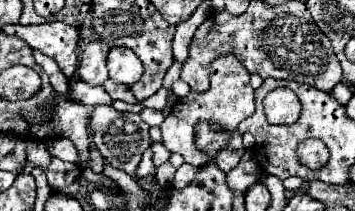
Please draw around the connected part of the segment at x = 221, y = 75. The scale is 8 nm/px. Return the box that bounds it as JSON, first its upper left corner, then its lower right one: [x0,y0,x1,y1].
[160,56,256,172]

